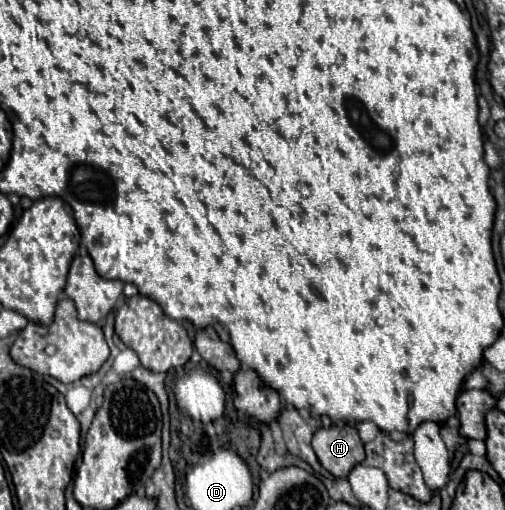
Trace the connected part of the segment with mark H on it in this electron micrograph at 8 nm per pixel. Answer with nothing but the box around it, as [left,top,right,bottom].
[312,424,364,478]

